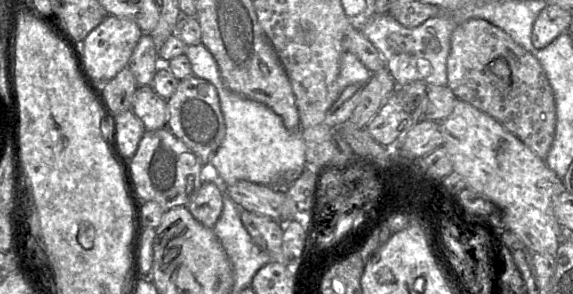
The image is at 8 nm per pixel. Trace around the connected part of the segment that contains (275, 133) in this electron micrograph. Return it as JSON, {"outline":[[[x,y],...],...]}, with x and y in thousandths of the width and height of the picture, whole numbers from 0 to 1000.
{"outline":[[[353,146],[325,156],[321,184],[333,214],[337,259],[375,293],[394,429],[387,486],[365,554],[356,558],[361,609],[379,609],[389,633],[428,612],[483,643],[503,639],[532,568],[534,490],[524,459],[524,415],[522,446],[506,449],[497,435],[490,398],[469,364],[400,306],[387,276],[372,187]]]}

